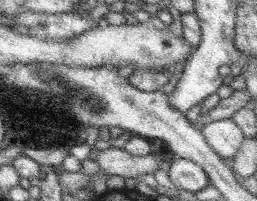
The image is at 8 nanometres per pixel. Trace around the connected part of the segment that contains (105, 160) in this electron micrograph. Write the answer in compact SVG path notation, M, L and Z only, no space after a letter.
M114 146L96 153L96 164L104 174L110 176L123 176L124 178L139 179L143 174L154 174L156 170L164 167L164 160L157 152L146 156L132 156L123 148Z

